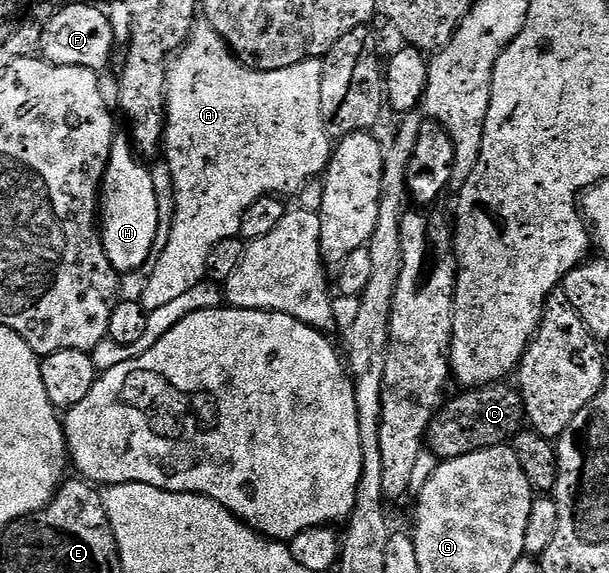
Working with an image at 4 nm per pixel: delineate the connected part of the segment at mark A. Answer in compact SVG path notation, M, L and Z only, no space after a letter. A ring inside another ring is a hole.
M201 22L194 27L189 35L189 40L170 59L169 66L165 70L165 139L163 141L163 157L169 163L169 176L173 179L173 204L177 209L173 212L173 225L169 228L169 237L164 237L163 247L152 265L153 273L145 284L145 289L139 295L139 303L146 313L154 314L160 308L173 304L190 295L198 287L202 279L206 279L207 258L215 246L224 240L232 240L241 231L241 216L259 198L264 196L275 196L278 198L289 198L292 192L297 192L308 180L313 180L322 175L329 167L331 155L331 141L327 130L323 126L321 107L319 106L319 90L323 78L323 63L321 60L304 60L295 66L289 66L287 70L271 70L270 72L258 72L256 68L250 68L241 63L236 56L230 52L229 47L215 34L215 30L207 23Z

